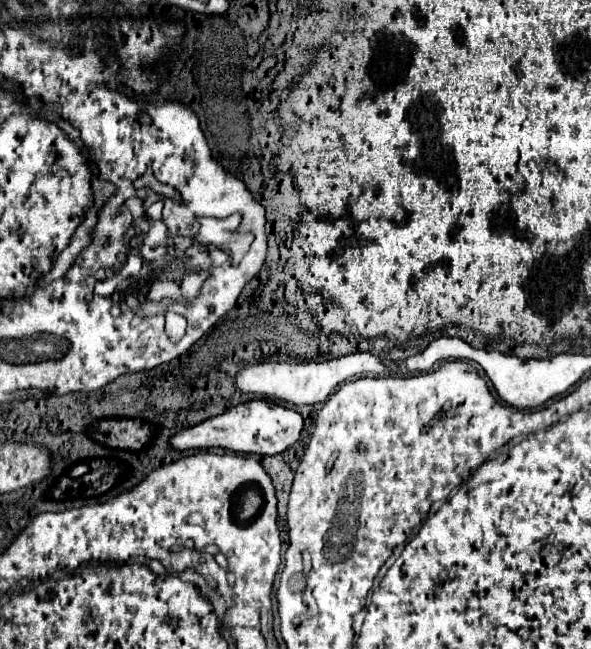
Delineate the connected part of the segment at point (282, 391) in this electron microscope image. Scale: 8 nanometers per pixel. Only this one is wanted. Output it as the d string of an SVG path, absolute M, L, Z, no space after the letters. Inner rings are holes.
M351 353L329 361L307 361L307 363L255 363L241 369L235 377L235 389L239 393L253 393L259 397L271 397L289 401L295 405L321 403L325 401L337 385L349 381L351 377L383 375L383 361L371 353Z

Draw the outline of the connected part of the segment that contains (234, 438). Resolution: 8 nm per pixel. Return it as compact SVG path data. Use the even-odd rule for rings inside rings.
M253 399L247 403L241 403L237 407L227 409L223 415L211 417L195 427L177 431L171 435L169 445L177 451L185 449L209 449L209 447L223 447L239 453L257 453L257 455L277 455L289 449L303 431L303 417L293 411L285 409L273 401L265 399Z

